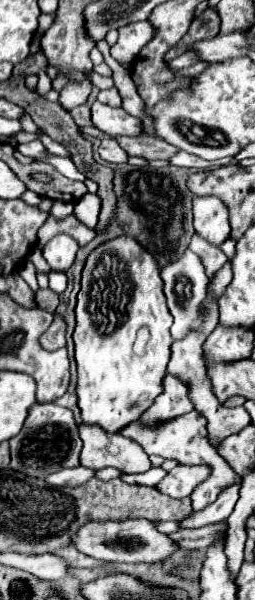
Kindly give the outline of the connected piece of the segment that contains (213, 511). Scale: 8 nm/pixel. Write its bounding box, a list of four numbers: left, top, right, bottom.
[179,488,239,528]

